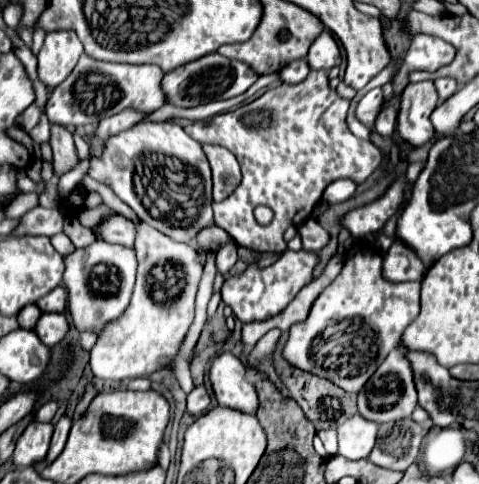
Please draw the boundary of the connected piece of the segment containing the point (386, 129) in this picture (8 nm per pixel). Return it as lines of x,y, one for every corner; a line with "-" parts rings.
387,105
385,109
381,109
381,113
375,119
375,133
379,133
381,137
391,137
393,129
395,129
395,109
393,105

